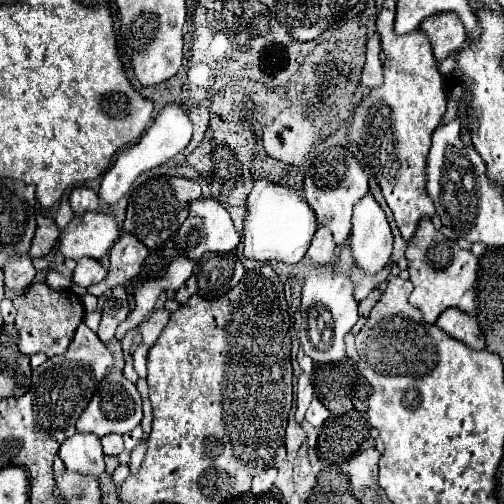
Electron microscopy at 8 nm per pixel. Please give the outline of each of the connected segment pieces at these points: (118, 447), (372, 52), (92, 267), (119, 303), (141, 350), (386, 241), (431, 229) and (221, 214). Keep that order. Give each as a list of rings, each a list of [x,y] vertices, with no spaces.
[[[107,434],[101,438],[103,454],[105,456],[117,456],[123,452],[123,438],[119,434]]]
[[[375,34],[369,42],[367,42],[367,60],[365,60],[365,68],[363,68],[363,76],[361,76],[361,86],[371,92],[373,88],[383,84],[383,66],[379,60],[379,36]]]
[[[81,258],[75,266],[75,272],[73,272],[73,282],[79,284],[79,286],[91,286],[91,284],[97,284],[105,278],[107,270],[97,262],[97,260],[91,260],[91,258]]]
[[[117,286],[111,290],[111,296],[105,298],[103,310],[101,310],[103,318],[101,318],[101,326],[97,330],[97,336],[103,342],[111,342],[115,336],[117,326],[127,318],[129,314],[129,302],[127,302],[127,292],[125,288]]]
[[[139,344],[137,350],[133,352],[133,366],[135,366],[135,372],[139,374],[139,378],[147,376],[147,354],[149,354],[147,344]]]
[[[367,192],[367,196],[355,204],[351,250],[355,262],[371,274],[379,272],[387,262],[391,262],[393,234],[383,208],[375,202],[371,192]]]
[[[421,218],[413,238],[407,244],[405,258],[409,262],[409,274],[415,290],[409,302],[421,310],[429,324],[435,324],[439,314],[447,308],[459,308],[467,314],[475,312],[475,282],[477,282],[477,258],[469,250],[461,250],[453,240],[445,238],[431,222]]]
[[[213,198],[193,200],[189,206],[189,218],[181,224],[177,232],[179,252],[187,258],[201,258],[205,252],[233,252],[239,244],[239,234],[231,222],[231,216],[223,204]]]

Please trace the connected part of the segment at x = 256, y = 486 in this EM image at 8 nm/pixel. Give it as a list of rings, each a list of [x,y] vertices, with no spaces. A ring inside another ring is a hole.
[[[275,467],[267,468],[263,474],[256,475],[253,478],[251,491],[254,494],[264,494],[269,492],[276,480],[277,469]]]

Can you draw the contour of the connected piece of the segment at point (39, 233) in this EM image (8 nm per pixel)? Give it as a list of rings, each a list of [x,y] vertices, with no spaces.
[[[39,214],[37,216],[37,230],[35,230],[35,236],[33,236],[33,242],[31,242],[31,248],[29,248],[29,256],[41,258],[41,256],[49,254],[49,250],[57,242],[57,238],[59,238],[57,224],[51,218]]]

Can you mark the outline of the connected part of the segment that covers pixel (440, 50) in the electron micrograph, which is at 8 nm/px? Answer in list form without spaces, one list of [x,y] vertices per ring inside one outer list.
[[[441,12],[425,18],[421,30],[429,36],[437,62],[443,62],[451,52],[459,50],[467,40],[463,22],[453,12]]]

